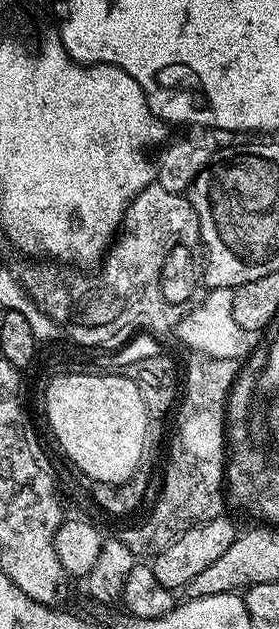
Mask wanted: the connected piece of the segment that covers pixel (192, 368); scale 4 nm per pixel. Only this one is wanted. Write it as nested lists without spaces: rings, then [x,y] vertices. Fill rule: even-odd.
[[[192,352],[187,365],[183,367],[181,394],[175,411],[175,425],[169,445],[169,455],[163,473],[161,493],[151,511],[135,529],[125,528],[118,533],[117,539],[123,543],[135,557],[156,556],[171,545],[181,534],[193,526],[201,525],[212,518],[222,516],[225,509],[224,472],[225,472],[225,407],[229,391],[239,372],[236,360],[221,361],[202,353]]]

